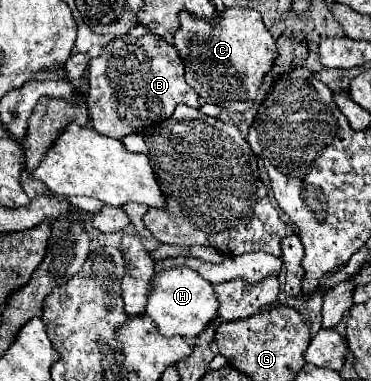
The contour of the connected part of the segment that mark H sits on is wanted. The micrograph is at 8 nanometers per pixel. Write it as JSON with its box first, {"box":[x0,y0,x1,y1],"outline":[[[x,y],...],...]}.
{"box":[147,267,219,339],"outline":[[[177,267],[171,271],[155,273],[153,287],[149,293],[147,315],[157,323],[161,335],[181,335],[185,339],[195,339],[211,321],[217,319],[219,301],[209,281],[205,281],[197,271],[187,267]]]}

